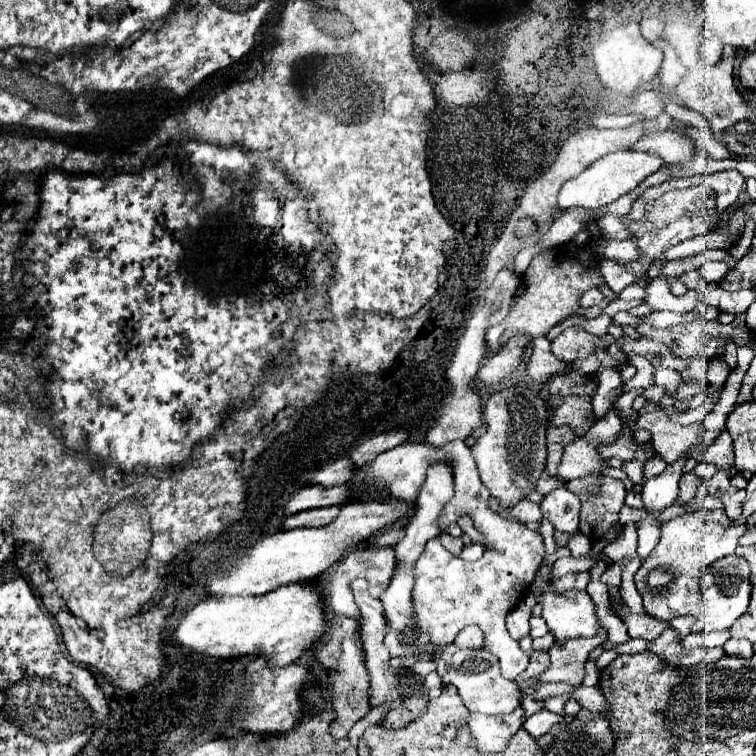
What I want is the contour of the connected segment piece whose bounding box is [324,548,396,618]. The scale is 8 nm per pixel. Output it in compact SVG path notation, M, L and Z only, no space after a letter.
M356 548L354 552L350 552L342 562L336 564L334 570L324 574L324 596L326 596L326 606L336 612L336 614L344 614L344 616L352 616L358 618L358 606L354 604L354 598L350 594L350 582L354 578L366 578L366 576L382 576L382 590L388 586L392 574L394 574L394 550L392 548Z

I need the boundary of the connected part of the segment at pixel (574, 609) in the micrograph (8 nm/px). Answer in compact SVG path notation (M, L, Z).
M546 584L546 590L536 596L536 600L542 604L542 618L556 642L592 638L602 630L596 606L586 592L574 590L574 594L554 594L550 586L552 584Z

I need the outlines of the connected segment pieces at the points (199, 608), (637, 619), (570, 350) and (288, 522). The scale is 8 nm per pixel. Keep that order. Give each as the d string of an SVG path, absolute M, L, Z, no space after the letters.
M298 582L298 586L282 586L264 596L226 596L198 602L182 614L170 638L188 652L224 660L236 656L264 656L268 666L276 668L296 662L324 630L326 622L320 594L312 584Z
M614 586L614 588L608 588L608 596L610 596L612 602L618 604L616 610L618 610L622 622L626 624L626 628L628 628L628 636L630 636L630 638L654 640L654 638L658 638L658 634L662 634L664 630L670 628L668 622L664 624L662 620L650 618L648 614L634 614L634 612L628 608L626 600L622 598L620 588L616 588L616 586Z
M566 328L554 342L552 342L552 352L556 358L564 362L574 362L576 358L586 358L588 354L594 352L596 344L600 342L600 348L606 348L614 342L612 336L592 336L582 328Z
M328 506L328 508L314 508L314 510L306 510L302 514L294 514L290 518L286 518L282 522L284 530L292 530L292 528L320 528L326 526L334 514L338 514L338 506Z

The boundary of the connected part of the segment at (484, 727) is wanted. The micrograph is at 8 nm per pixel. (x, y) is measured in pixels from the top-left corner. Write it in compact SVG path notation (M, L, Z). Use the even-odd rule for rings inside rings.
M520 706L512 714L504 716L486 716L472 712L468 720L468 730L476 750L480 752L502 750L502 746L506 746L506 742L520 730L522 714L524 710Z

